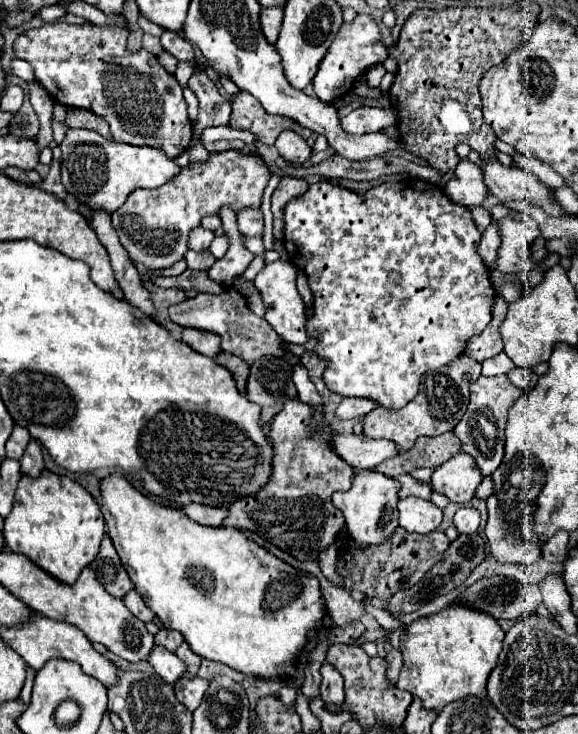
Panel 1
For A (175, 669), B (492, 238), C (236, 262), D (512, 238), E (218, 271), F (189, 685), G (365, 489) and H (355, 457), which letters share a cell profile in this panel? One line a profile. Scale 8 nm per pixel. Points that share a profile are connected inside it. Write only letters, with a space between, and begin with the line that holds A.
A
B
C E
D
F
G
H

